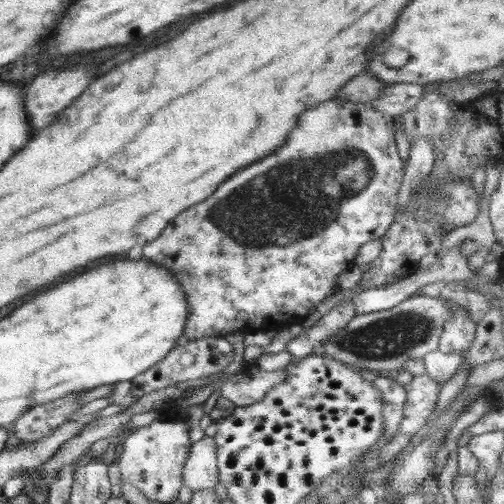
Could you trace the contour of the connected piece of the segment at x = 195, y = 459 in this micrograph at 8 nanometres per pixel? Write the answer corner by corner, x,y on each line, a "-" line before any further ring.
204,435
201,440
191,444
190,454
183,468
183,486
195,491
214,489
218,483
216,441
214,437

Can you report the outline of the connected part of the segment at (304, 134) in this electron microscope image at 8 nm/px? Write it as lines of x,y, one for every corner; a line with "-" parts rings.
336,97
303,112
299,116
296,128
291,130
280,148
245,166
220,184
206,200
189,206
174,217
158,238
144,246
141,258
146,258
146,261
152,261
160,267
166,267
174,275
174,279
178,279
178,283
182,285
181,290
190,305
188,322
185,323
183,330
183,335
189,341
202,337
225,337
236,331
265,332
271,328
278,330
283,326
290,327
304,316
307,317
310,310
337,292
338,276
350,269
362,245
370,240
378,240
386,234
396,217
397,195
404,175
405,164
397,151
390,118
372,108
370,103
350,102

